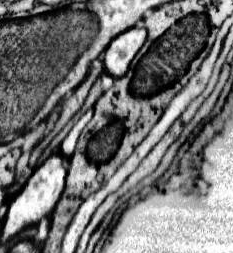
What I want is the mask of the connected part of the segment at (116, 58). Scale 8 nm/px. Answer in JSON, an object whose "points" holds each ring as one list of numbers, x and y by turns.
{"points":[[135,25,121,33,117,39,113,39,105,51,105,71,111,77,121,77,127,73,133,57,143,47,147,39,147,29,143,25]]}

